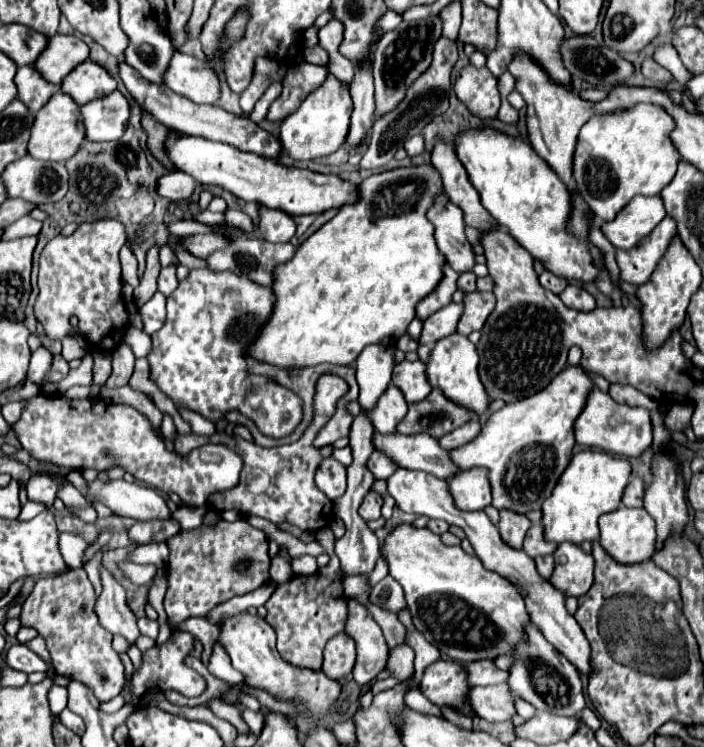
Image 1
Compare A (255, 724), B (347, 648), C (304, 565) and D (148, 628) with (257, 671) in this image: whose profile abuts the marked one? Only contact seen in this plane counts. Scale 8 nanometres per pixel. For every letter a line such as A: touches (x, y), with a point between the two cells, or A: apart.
A: apart
B: touches (328, 676)
C: apart
D: apart

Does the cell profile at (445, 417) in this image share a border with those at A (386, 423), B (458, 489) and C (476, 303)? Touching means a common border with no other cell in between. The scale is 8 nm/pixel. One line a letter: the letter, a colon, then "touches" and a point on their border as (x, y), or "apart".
A: touches (402, 419)
B: apart
C: apart

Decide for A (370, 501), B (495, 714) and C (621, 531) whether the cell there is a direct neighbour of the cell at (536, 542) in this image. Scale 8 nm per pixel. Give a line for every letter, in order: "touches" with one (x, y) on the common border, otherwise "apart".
A: apart
B: apart
C: apart

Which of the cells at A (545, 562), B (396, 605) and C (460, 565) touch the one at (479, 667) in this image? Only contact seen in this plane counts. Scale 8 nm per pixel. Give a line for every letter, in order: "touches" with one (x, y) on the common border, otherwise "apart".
A: apart
B: apart
C: touches (478, 659)

